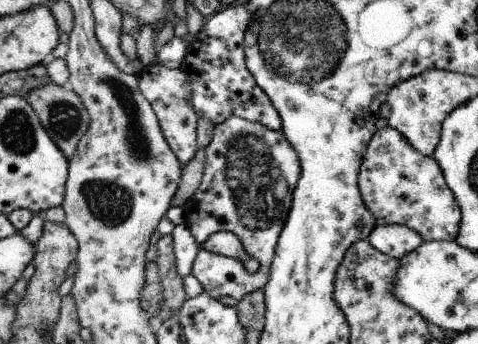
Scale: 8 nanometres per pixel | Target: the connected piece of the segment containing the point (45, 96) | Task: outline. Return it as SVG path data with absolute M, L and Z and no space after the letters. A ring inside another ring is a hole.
M52 81L45 83L43 87L31 89L25 98L31 107L38 112L38 117L51 139L58 144L63 155L70 159L78 149L78 143L83 135L90 129L90 112L87 111L82 98L72 89L61 87Z

